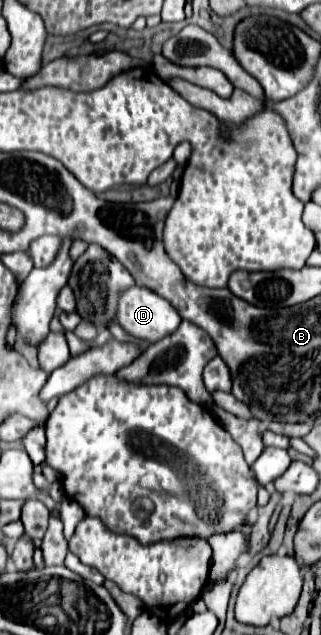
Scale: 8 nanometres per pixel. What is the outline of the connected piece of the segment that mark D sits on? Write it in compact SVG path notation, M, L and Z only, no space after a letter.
M134 286L120 296L118 324L130 334L146 342L158 342L172 334L182 318L172 304L148 288Z

